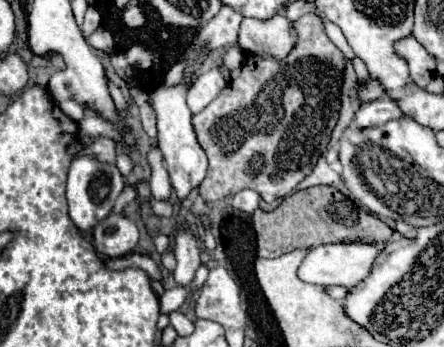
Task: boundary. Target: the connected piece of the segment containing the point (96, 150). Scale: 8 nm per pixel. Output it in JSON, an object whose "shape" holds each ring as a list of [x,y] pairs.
{"shape":[[[100,138],[100,140],[96,140],[92,146],[86,146],[86,148],[82,150],[82,154],[92,154],[92,156],[96,156],[96,158],[102,160],[102,162],[114,162],[114,158],[116,158],[114,146],[116,146],[116,144],[114,144],[110,138]]]}

